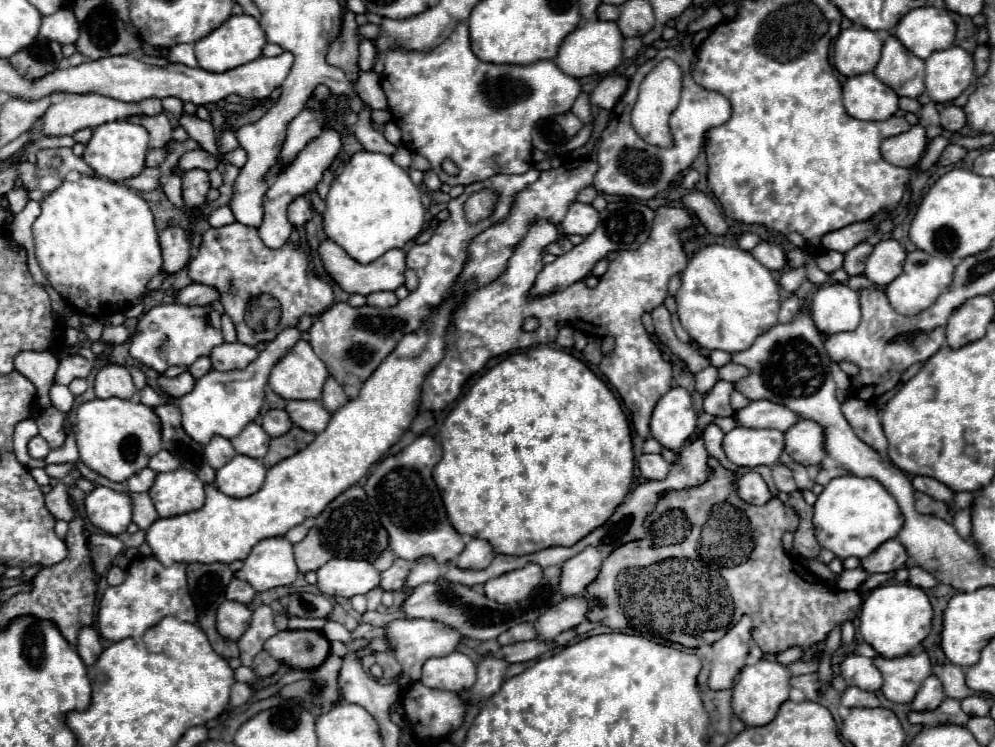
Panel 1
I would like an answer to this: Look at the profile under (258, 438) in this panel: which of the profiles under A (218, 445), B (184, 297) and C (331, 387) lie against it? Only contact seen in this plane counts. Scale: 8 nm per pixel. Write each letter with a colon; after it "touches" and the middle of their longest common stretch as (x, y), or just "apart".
A: touches (233, 446)
B: apart
C: apart

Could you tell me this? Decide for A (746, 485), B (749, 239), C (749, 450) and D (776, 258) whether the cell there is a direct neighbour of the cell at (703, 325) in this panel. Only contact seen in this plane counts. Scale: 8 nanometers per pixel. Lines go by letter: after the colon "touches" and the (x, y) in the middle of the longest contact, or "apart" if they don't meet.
A: apart
B: touches (743, 249)
C: apart
D: touches (761, 263)

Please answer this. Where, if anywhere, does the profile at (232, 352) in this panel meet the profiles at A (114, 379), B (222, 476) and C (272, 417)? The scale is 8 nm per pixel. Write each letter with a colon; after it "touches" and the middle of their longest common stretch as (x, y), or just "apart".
A: apart
B: apart
C: apart

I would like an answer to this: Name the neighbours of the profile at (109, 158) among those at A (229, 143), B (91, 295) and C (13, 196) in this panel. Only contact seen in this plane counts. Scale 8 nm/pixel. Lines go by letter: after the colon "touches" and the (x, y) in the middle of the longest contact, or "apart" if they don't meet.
A: apart
B: touches (107, 178)
C: apart

